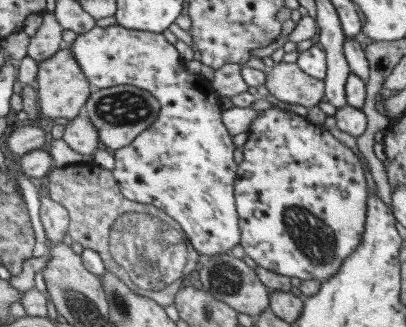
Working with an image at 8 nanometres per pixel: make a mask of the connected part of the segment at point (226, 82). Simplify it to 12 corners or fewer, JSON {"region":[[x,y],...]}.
{"region":[[224,63],[208,71],[219,97],[247,91],[240,63]]}

